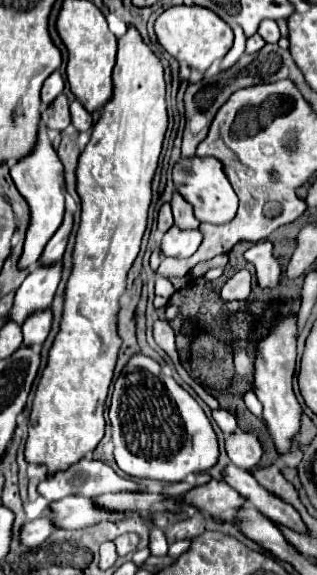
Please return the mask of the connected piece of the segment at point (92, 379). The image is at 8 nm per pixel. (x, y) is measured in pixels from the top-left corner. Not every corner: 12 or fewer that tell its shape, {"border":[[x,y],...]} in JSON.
{"border":[[134,26],[78,160],[82,222],[24,458],[104,436],[118,298],[168,128]]}

